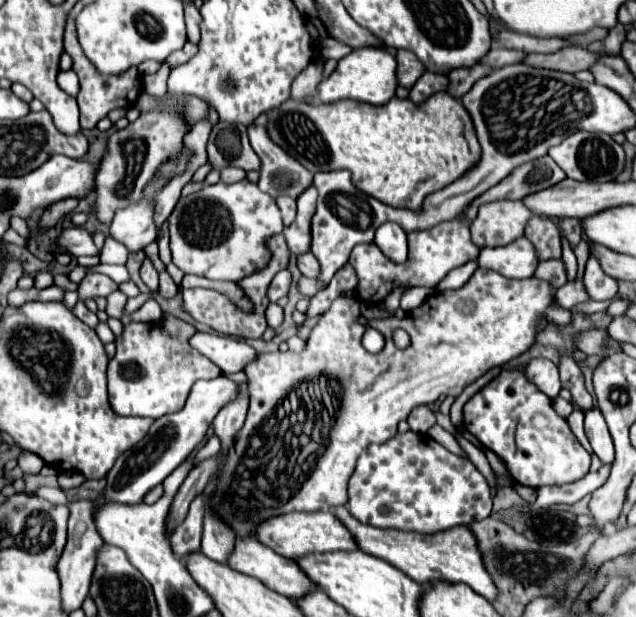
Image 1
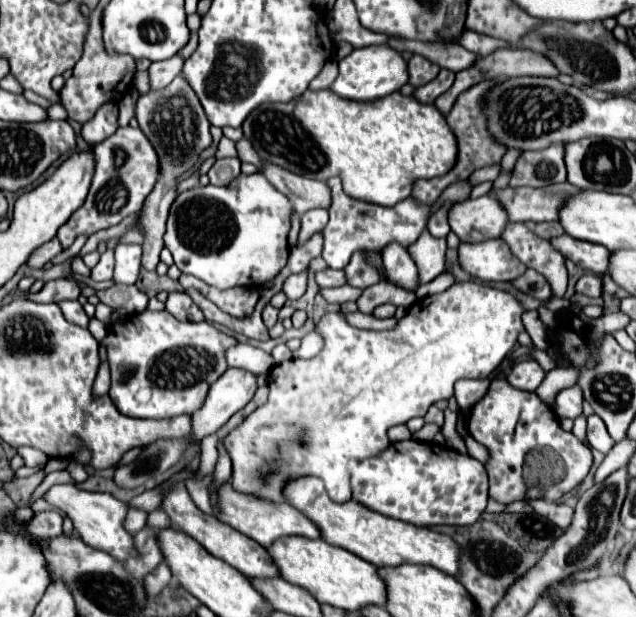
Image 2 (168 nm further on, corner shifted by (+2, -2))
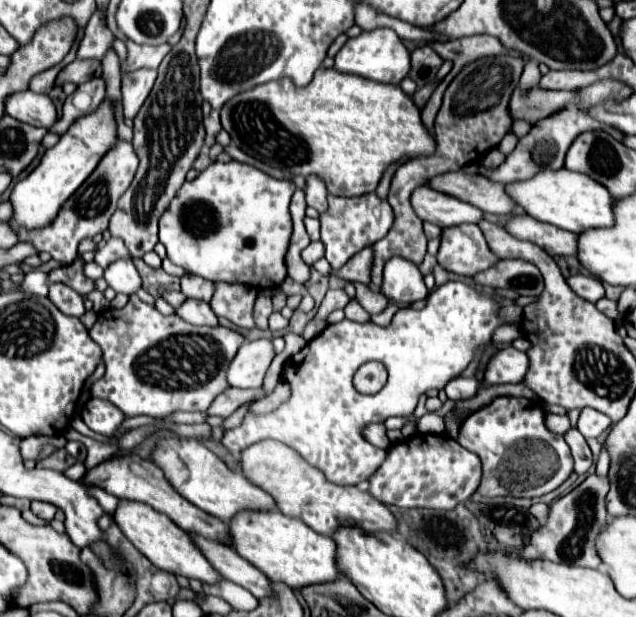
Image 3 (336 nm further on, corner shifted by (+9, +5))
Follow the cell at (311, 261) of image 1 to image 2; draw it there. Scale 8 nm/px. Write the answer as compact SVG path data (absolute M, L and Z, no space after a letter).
M321 270L315 274L315 282L321 286L321 288L331 288L331 286L341 286L345 284L345 276L343 276L343 270Z

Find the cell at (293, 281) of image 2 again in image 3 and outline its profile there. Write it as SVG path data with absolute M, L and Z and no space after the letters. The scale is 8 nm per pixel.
M316 241L316 243L310 243L304 251L302 251L302 259L308 261L308 265L312 265L314 261L322 259L324 257L324 243L322 241Z

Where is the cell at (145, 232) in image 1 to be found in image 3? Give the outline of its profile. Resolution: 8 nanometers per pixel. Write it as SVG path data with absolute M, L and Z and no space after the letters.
M118 259L112 265L108 265L104 279L116 293L124 293L128 297L142 287L142 279L130 259Z

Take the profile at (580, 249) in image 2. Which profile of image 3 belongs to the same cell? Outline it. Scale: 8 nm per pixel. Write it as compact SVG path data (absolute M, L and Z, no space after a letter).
M514 215L512 219L506 221L504 229L508 229L508 233L512 233L512 237L516 237L516 239L536 243L550 257L556 257L556 255L572 255L574 257L576 255L576 241L578 241L576 233L564 231L550 223L536 221L528 215Z

